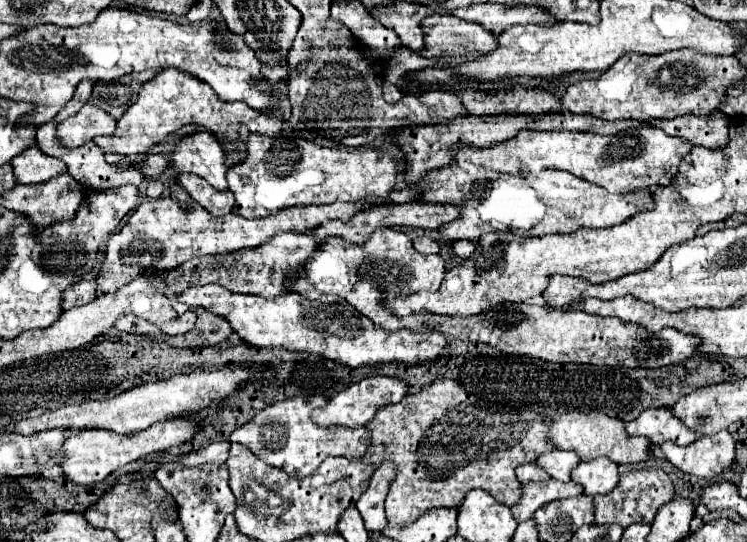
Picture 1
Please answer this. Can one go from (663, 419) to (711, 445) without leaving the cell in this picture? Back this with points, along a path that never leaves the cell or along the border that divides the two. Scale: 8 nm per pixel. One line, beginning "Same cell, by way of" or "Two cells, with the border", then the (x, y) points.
Two cells, with the border (660, 446), (663, 443), (665, 443), (665, 441), (674, 441), (677, 445), (682, 446), (690, 445), (698, 439), (698, 436)

